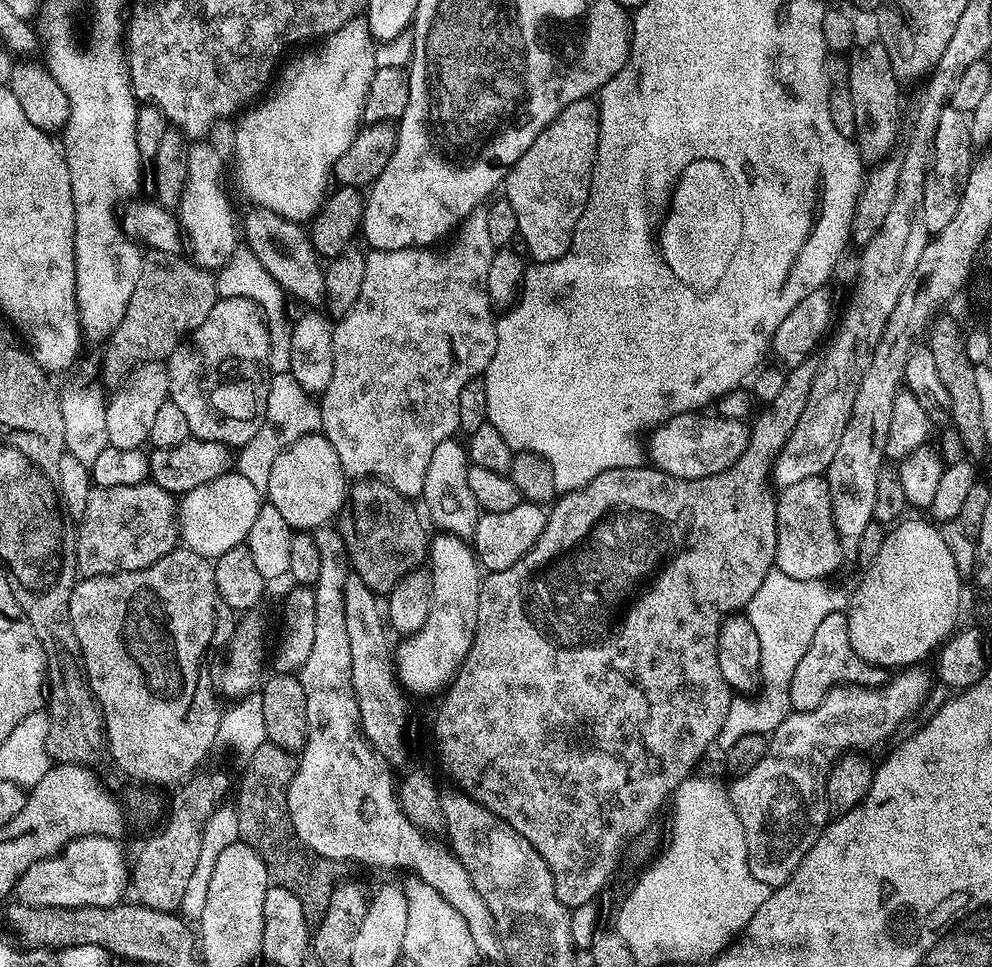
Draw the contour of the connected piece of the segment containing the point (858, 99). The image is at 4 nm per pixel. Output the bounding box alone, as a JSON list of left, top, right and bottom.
[846,43,900,162]

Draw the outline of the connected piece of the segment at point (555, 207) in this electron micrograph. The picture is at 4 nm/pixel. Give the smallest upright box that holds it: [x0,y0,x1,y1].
[502,99,600,264]

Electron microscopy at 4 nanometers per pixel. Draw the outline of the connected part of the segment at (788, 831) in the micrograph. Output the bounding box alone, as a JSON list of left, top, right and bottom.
[731,666,934,889]

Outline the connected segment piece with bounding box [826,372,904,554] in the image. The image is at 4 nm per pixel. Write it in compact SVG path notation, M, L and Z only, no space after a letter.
M866 372L862 376L862 386L858 388L858 398L854 398L846 434L842 434L838 454L834 454L834 462L828 467L826 479L828 489L832 491L832 517L845 553L855 553L862 530L873 523L874 494L878 490L878 474L886 466L884 451L890 434L894 398L903 384L904 377L900 372Z

